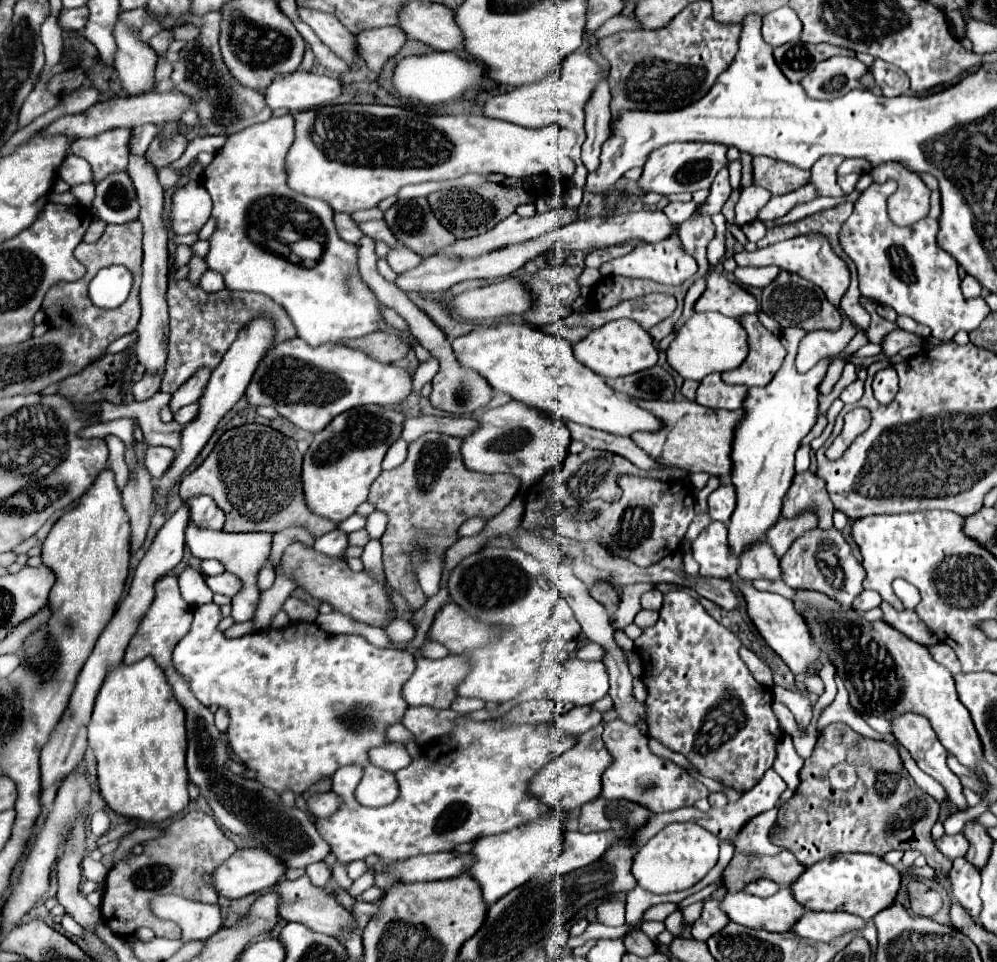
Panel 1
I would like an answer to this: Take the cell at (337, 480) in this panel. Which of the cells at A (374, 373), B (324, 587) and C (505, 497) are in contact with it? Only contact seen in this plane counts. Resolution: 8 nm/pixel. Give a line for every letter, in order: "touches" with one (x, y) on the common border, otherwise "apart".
A: touches (350, 410)
B: apart
C: touches (371, 483)

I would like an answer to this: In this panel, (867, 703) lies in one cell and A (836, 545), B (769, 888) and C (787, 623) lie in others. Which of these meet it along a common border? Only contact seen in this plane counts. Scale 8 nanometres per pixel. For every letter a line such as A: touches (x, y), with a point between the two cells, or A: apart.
A: touches (823, 594)
B: apart
C: touches (807, 627)

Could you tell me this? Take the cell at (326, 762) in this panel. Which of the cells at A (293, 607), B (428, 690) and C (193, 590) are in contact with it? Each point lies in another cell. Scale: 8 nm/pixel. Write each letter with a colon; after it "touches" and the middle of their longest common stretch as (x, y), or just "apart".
A: touches (303, 619)
B: touches (406, 682)
C: touches (203, 603)

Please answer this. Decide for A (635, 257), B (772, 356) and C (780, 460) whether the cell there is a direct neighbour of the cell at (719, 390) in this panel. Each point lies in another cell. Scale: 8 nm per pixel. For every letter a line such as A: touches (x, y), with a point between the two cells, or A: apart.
A: apart
B: touches (729, 383)
C: touches (745, 397)

